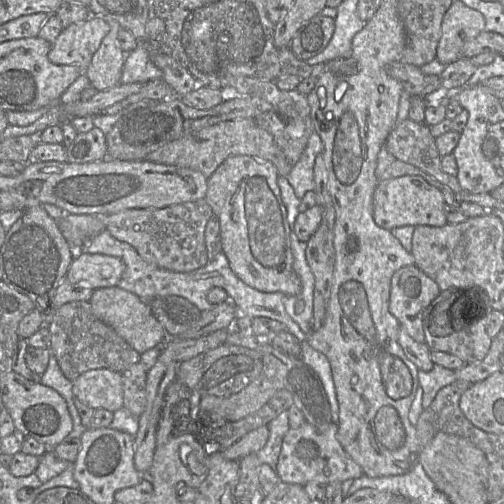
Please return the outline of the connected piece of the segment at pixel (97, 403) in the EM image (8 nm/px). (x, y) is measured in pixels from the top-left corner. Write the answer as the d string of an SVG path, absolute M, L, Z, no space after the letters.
M93 369L72 382L75 398L86 406L111 412L124 407L121 372Z

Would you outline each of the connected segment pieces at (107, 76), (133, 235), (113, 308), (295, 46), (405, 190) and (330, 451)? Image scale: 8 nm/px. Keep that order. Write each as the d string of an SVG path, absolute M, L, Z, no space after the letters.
M111 21L109 33L102 40L88 68L83 72L98 91L121 83L126 53L121 49L118 41L120 27L116 21Z
M205 199L164 208L134 208L106 217L106 231L133 246L147 262L174 272L191 272L211 259L205 244L205 228L214 212Z
M118 286L95 289L89 303L93 314L140 354L163 343L168 337L161 323L152 314L148 303Z
M329 15L315 16L296 32L289 43L289 48L298 59L307 61L320 54L328 46L334 30L333 17Z
M417 175L380 179L373 195L374 221L387 230L418 225L441 227L448 224L448 211L443 194Z
M331 422L326 429L317 429L304 423L285 434L277 464L274 468L281 482L305 485L307 483L343 483L362 477L362 468L344 451L337 440L338 426Z

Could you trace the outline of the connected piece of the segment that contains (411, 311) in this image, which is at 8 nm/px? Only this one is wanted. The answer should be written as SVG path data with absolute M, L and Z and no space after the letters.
M415 265L404 266L392 276L389 311L398 319L401 328L419 343L425 343L425 324L433 308L431 304L441 292L439 285Z

